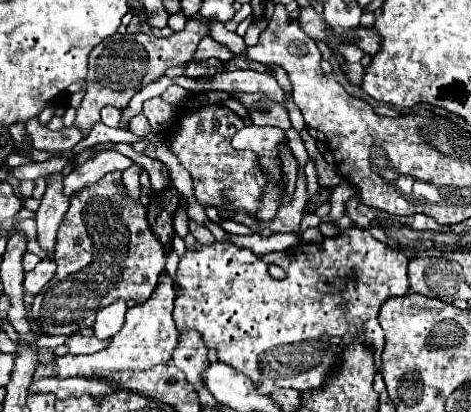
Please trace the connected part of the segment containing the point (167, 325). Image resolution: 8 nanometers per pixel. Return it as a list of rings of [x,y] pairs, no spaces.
[[[167,273],[159,275],[159,283],[155,293],[149,297],[149,301],[135,305],[127,309],[125,325],[123,329],[111,337],[109,347],[93,353],[93,355],[57,355],[53,349],[37,349],[39,361],[37,365],[47,365],[51,363],[55,369],[57,379],[69,379],[69,377],[87,377],[93,379],[99,373],[111,373],[111,371],[147,371],[155,365],[167,365],[173,357],[179,331],[175,329],[173,323],[173,279]]]

